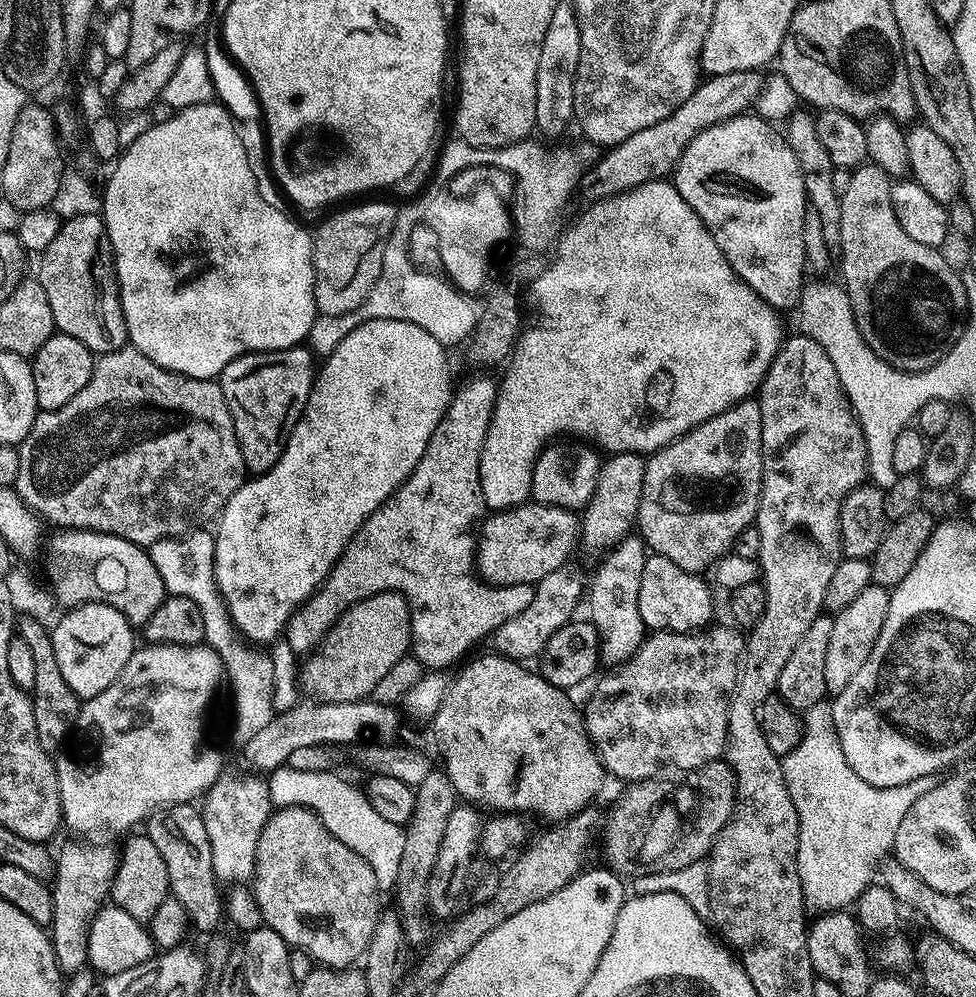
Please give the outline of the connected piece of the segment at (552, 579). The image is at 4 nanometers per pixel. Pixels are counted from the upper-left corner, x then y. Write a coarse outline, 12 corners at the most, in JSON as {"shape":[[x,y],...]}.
{"shape":[[563,564],[498,626],[499,655],[521,662],[577,615],[586,576]]}

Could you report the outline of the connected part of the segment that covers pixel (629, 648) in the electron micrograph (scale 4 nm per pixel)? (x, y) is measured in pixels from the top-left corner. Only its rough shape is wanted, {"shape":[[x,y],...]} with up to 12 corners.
{"shape":[[617,541],[590,576],[586,608],[603,663],[624,663],[646,639],[638,586],[649,553]]}

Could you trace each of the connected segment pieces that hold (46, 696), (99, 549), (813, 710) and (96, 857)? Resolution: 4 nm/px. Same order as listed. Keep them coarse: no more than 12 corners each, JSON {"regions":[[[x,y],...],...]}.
{"regions":[[[21,615],[34,654],[30,693],[38,742],[52,754],[82,701],[66,686],[49,631]],[[83,528],[44,548],[47,587],[82,603],[80,556],[100,556],[83,599],[143,626],[166,598],[141,545]],[[827,699],[782,758],[804,903],[855,905],[938,780],[854,774]],[[68,844],[50,884],[50,939],[68,978],[89,963],[88,929],[112,891],[108,848]]]}

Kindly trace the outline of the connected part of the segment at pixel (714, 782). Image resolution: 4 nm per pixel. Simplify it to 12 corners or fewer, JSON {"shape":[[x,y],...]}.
{"shape":[[727,759],[616,800],[607,867],[699,864],[736,805]]}

